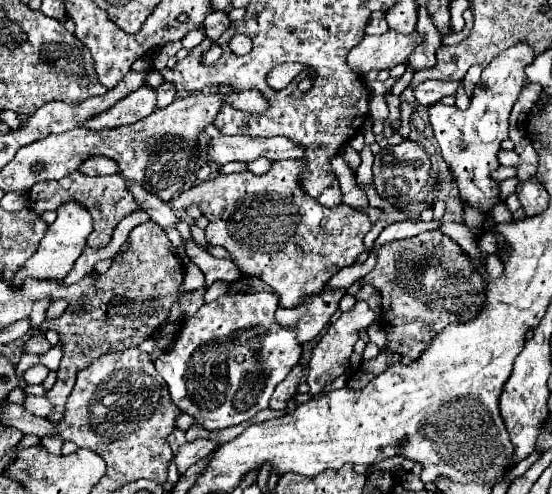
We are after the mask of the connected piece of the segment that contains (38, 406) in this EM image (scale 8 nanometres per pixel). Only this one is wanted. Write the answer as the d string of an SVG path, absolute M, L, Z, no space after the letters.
M28 396L24 406L36 414L36 416L42 416L42 418L48 418L52 412L54 412L54 404L46 398L46 396Z

